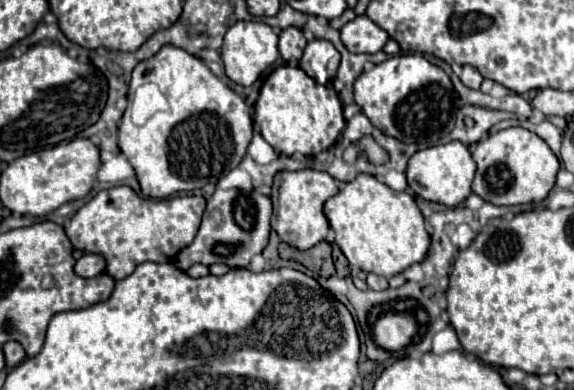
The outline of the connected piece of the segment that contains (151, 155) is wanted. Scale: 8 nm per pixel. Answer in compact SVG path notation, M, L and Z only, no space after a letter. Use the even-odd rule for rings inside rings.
M172 44L162 46L158 54L148 60L142 60L131 74L128 94L131 105L124 112L122 122L118 126L118 146L126 154L128 162L134 166L142 192L150 198L168 198L176 192L192 192L206 184L216 184L220 176L234 170L244 158L248 144L252 140L252 118L242 98L238 98L218 76L210 72L210 68L196 56L188 54L182 48ZM146 83L158 84L164 90L164 96L170 104L170 114L166 114L164 124L144 124L136 126L131 117L131 105L137 88Z

